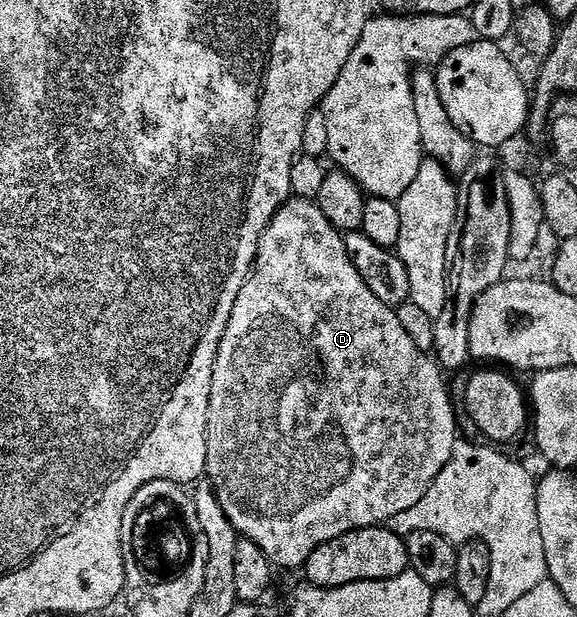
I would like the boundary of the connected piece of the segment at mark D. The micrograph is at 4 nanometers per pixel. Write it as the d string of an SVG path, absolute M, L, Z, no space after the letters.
M314 200L307 205L293 205L288 201L276 213L263 233L251 276L241 287L241 295L233 307L233 315L217 351L207 424L206 476L214 485L220 505L238 536L255 543L270 558L271 564L279 569L306 566L309 555L313 555L317 547L349 531L386 526L394 517L401 515L401 511L409 511L409 507L421 503L425 491L429 491L453 455L457 440L455 409L443 382L444 370L419 350L418 343L411 338L410 331L395 313L398 312L392 306L381 303L381 299L369 291L365 279L361 279L357 267L353 267L344 234L325 219Z

